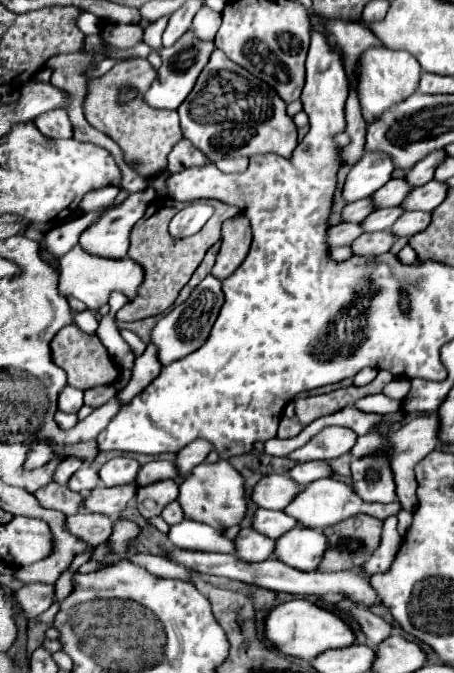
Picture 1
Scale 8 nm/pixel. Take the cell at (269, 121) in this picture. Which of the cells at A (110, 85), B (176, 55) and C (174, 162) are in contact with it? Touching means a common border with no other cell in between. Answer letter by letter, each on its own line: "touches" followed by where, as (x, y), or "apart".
A: touches (180, 124)
B: touches (196, 80)
C: touches (199, 149)

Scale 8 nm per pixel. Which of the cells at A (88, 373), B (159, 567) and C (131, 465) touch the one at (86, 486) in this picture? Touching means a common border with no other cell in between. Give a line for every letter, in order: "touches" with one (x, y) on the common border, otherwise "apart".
A: apart
B: apart
C: touches (98, 477)

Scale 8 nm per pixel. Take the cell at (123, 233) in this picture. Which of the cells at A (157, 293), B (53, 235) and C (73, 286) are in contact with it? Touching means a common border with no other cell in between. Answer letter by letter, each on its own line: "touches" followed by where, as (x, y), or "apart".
A: touches (140, 218)
B: touches (100, 217)
C: touches (98, 256)

